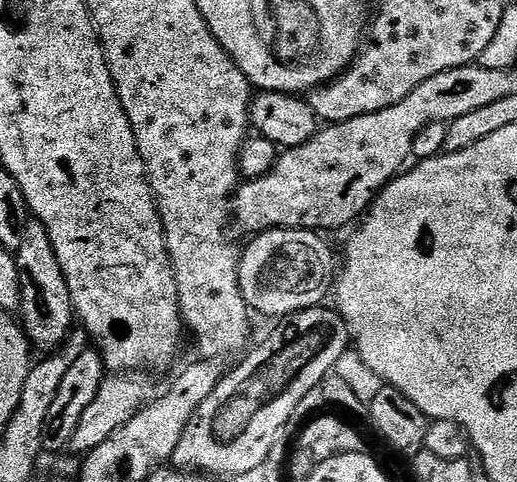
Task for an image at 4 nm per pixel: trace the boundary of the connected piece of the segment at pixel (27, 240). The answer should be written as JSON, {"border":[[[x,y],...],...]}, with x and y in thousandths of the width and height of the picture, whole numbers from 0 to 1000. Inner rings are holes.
{"border":[[[62,454],[54,463],[46,498],[31,519],[35,568],[39,571],[39,672],[52,707],[68,726],[103,728],[126,707],[147,666],[143,631],[135,627],[132,587],[124,579],[124,562],[116,554],[116,537],[108,537],[108,521],[101,512],[101,496],[93,496],[93,479],[85,463]]]}

